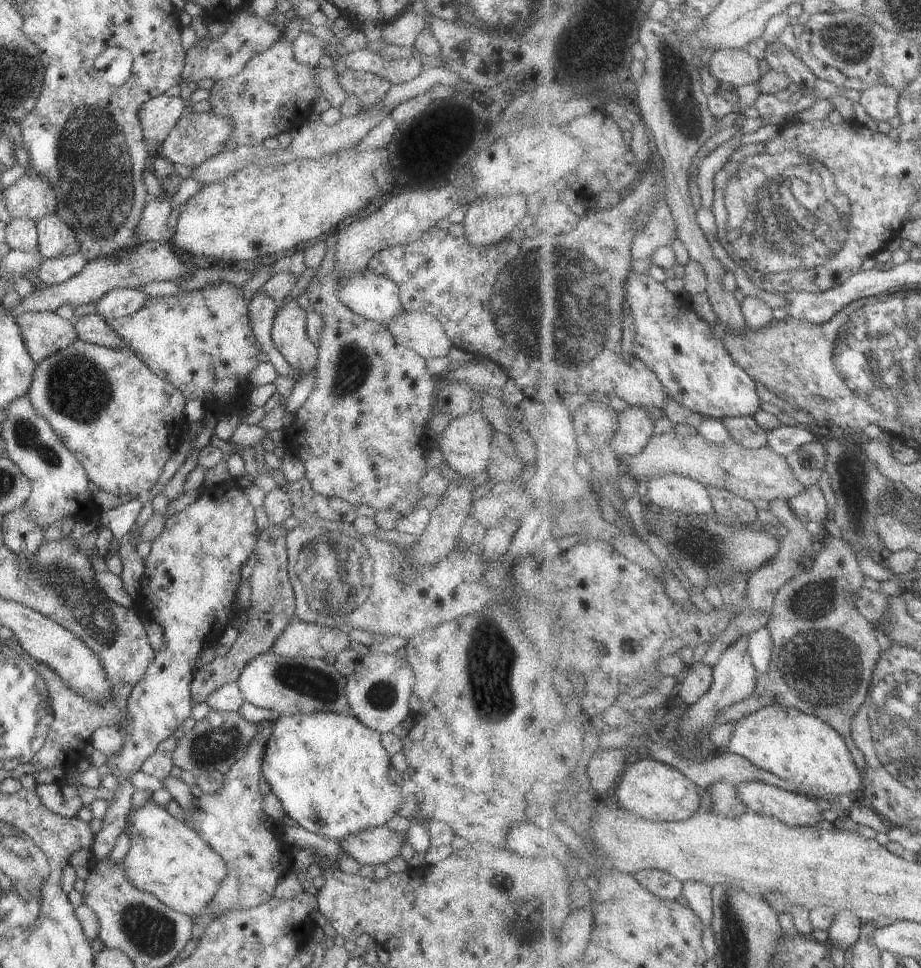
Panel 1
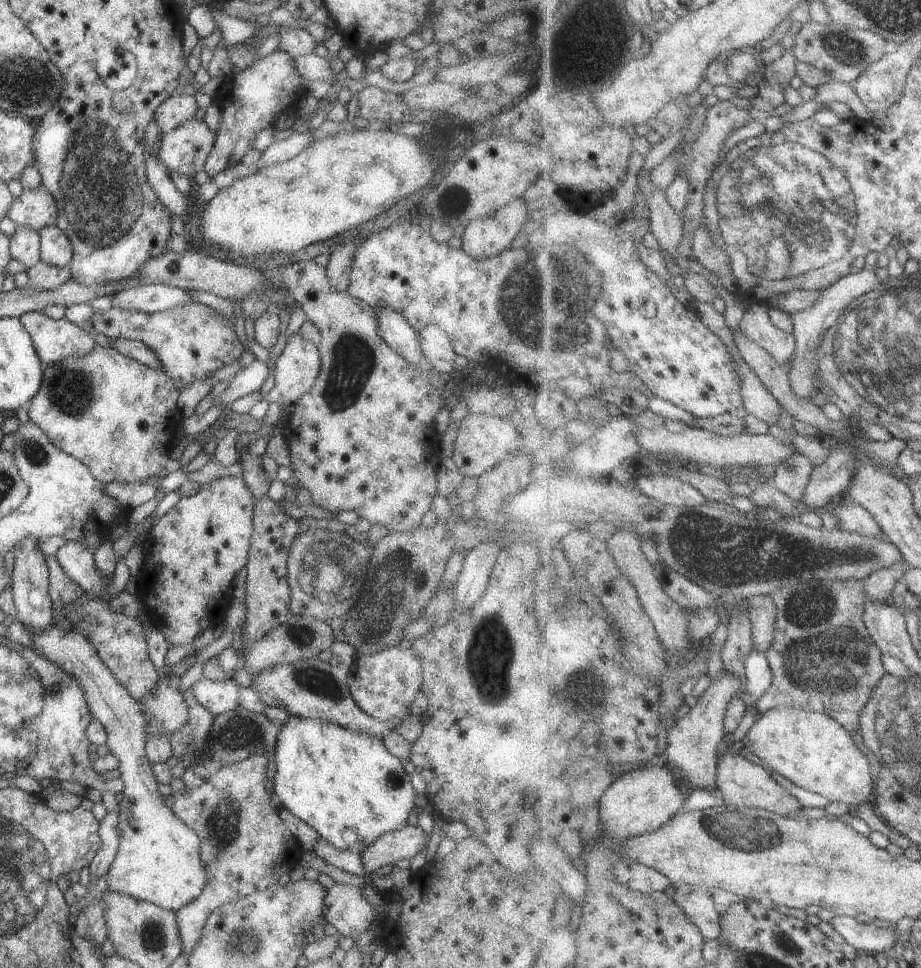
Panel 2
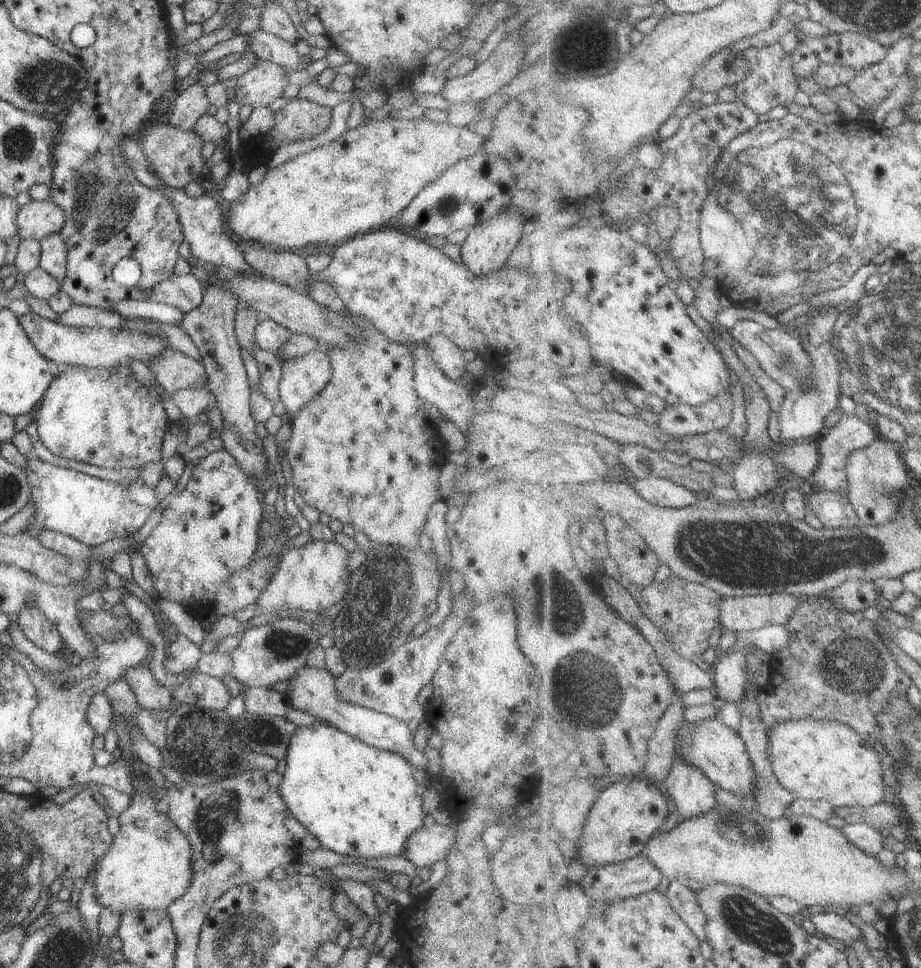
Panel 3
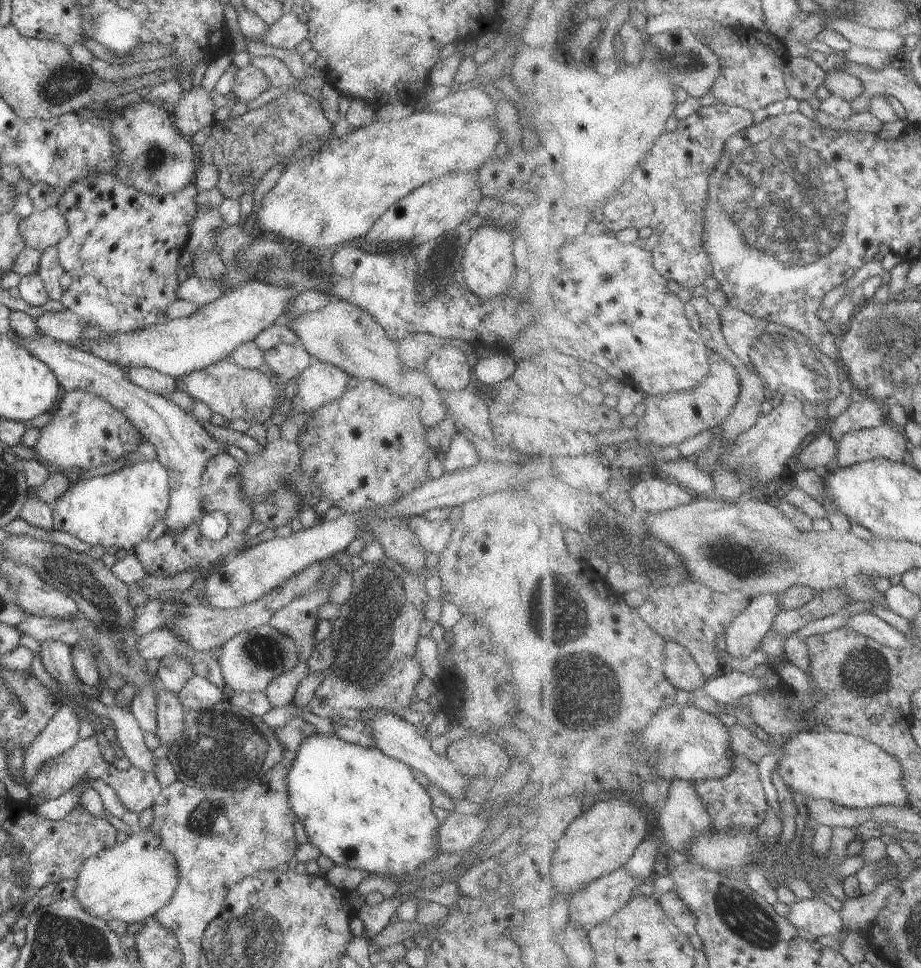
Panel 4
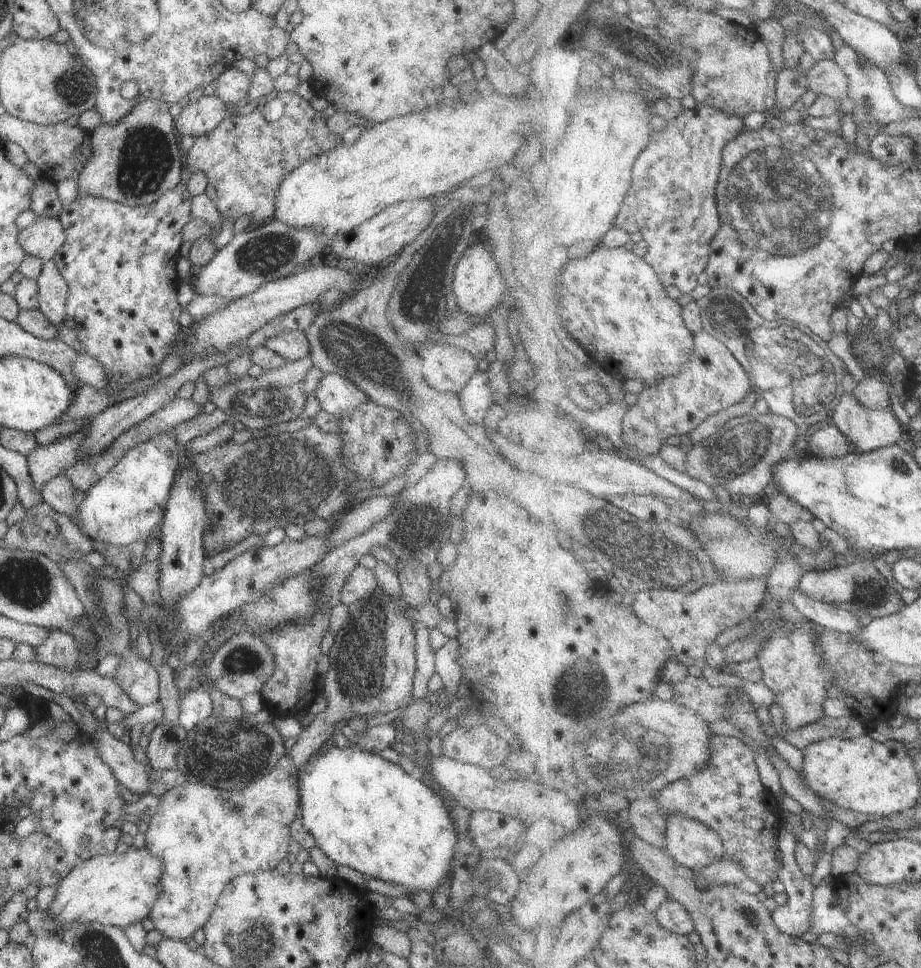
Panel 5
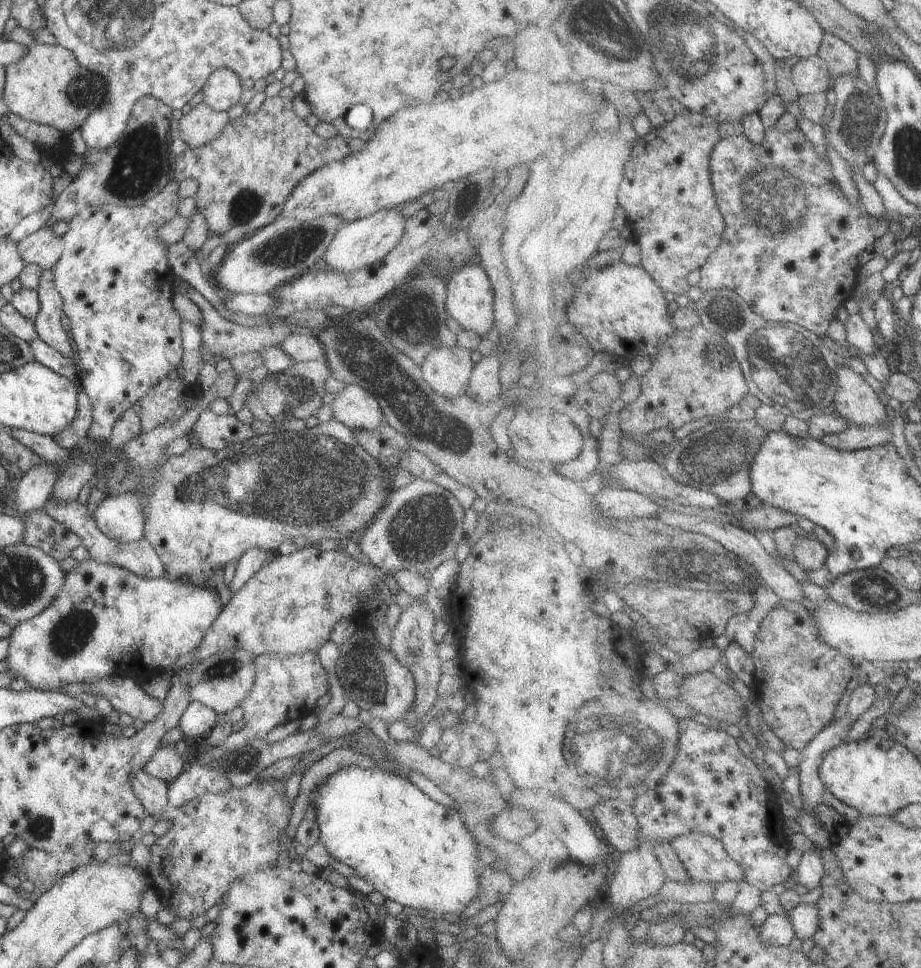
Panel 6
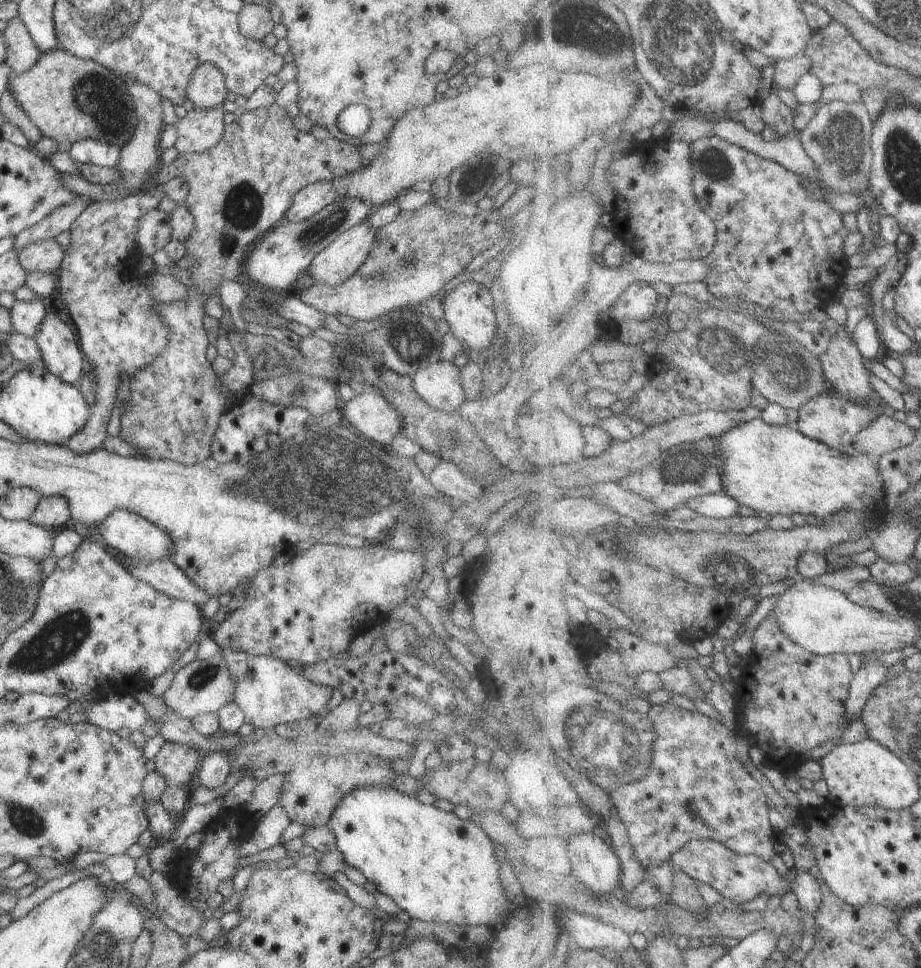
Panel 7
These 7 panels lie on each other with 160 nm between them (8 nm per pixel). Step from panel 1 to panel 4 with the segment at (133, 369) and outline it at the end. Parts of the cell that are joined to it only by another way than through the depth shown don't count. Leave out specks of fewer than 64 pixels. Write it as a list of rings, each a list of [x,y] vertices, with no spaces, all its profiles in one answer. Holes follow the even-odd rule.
[[[82,389],[62,390],[61,400],[51,412],[52,419],[39,430],[35,456],[39,463],[59,468],[78,466],[82,469],[98,468],[121,460],[129,452],[146,442],[134,423],[105,398],[94,391]]]

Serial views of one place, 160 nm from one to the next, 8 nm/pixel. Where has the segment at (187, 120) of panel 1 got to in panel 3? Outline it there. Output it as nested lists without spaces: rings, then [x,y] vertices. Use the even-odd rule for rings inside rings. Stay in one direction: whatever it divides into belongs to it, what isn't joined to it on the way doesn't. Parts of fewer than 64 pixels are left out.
[[[163,122],[148,130],[143,129],[138,134],[138,138],[150,166],[168,186],[183,189],[190,181],[195,181],[202,174],[205,164],[202,157],[202,146],[205,142],[194,129],[185,131],[168,122]]]

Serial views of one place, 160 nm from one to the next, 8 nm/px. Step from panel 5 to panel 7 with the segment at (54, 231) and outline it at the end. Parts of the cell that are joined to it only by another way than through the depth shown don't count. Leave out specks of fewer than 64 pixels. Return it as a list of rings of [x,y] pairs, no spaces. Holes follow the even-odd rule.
[[[51,238],[30,243],[18,253],[20,264],[28,273],[56,273],[65,250],[55,238]]]

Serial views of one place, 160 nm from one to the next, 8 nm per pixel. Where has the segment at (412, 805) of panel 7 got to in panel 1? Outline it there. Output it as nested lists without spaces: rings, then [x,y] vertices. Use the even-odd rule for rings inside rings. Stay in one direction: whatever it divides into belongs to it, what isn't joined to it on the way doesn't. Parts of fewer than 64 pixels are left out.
[[[316,711],[278,715],[263,752],[261,769],[288,817],[308,832],[340,840],[362,829],[386,826],[402,800],[410,796],[410,786],[402,779],[402,773],[392,768],[380,737],[381,733],[364,726],[352,714]]]

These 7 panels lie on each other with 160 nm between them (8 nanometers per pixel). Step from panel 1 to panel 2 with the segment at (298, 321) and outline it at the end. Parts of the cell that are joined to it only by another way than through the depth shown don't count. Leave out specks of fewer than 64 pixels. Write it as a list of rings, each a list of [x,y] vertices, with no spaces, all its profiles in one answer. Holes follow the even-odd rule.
[[[298,332],[287,338],[275,364],[275,384],[263,398],[286,409],[296,405],[297,400],[311,389],[321,367],[321,356],[317,345]]]

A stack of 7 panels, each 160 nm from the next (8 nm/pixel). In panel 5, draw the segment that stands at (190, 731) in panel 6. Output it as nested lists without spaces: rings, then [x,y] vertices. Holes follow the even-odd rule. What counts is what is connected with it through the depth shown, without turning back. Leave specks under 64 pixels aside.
[[[201,688],[190,689],[180,698],[180,711],[178,722],[186,730],[190,730],[195,724],[212,714],[213,700],[210,694]]]

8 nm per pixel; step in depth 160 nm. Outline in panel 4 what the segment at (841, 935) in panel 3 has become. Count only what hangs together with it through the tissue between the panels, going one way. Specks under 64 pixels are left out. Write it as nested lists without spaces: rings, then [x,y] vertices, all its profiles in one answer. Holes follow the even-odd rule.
[[[820,898],[798,900],[790,906],[788,918],[802,930],[808,930],[816,936],[838,936],[842,930],[846,931],[844,918],[840,911],[834,910]]]

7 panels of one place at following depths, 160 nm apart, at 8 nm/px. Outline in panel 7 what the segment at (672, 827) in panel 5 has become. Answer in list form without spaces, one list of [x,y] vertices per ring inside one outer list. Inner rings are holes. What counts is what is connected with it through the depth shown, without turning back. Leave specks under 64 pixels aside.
[[[698,839],[689,842],[673,856],[671,862],[682,867],[697,881],[710,884],[724,897],[735,901],[735,904],[754,900],[761,893],[768,894],[770,897],[776,894],[782,897],[786,893],[784,880],[772,863],[756,855],[737,853],[725,843],[714,839]]]

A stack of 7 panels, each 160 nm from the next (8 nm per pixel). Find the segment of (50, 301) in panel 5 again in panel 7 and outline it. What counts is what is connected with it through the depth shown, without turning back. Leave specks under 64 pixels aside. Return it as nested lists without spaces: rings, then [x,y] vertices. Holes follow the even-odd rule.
[[[54,311],[45,314],[35,334],[45,369],[73,384],[80,380],[84,358],[76,344],[76,336],[64,319]]]

